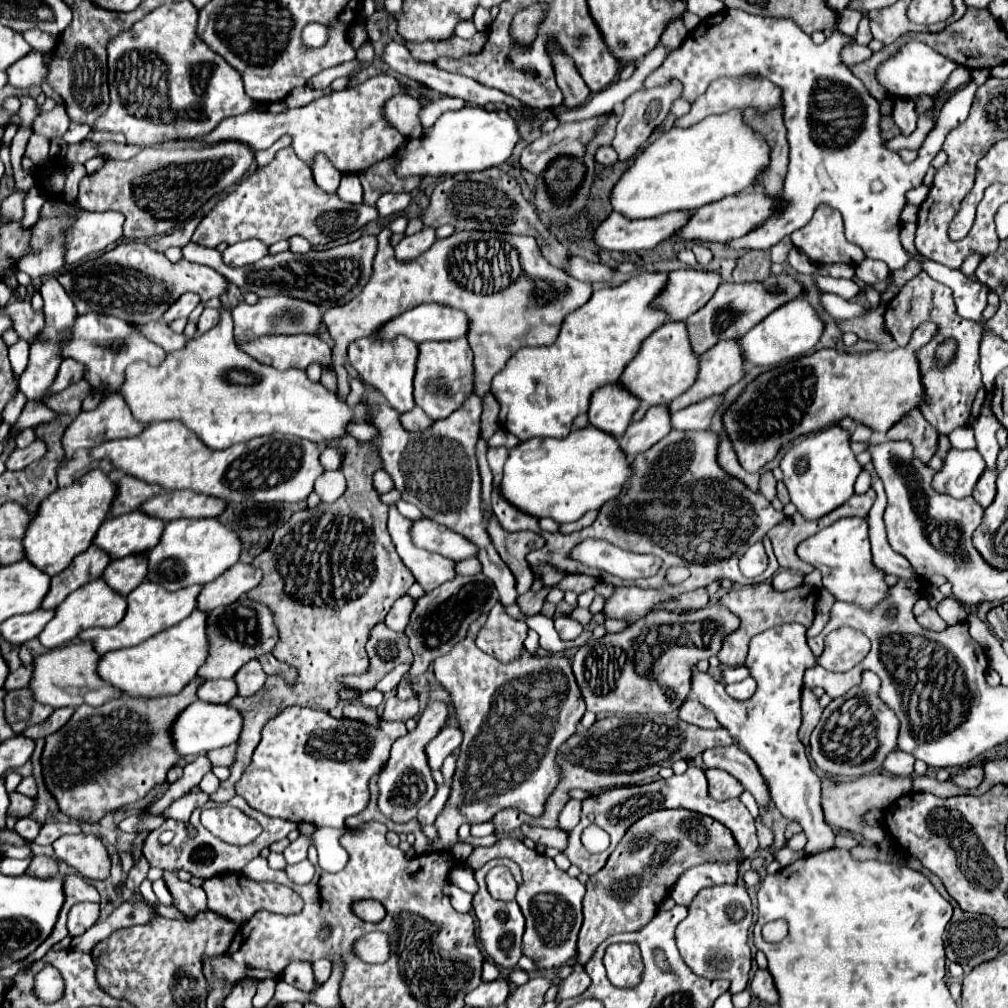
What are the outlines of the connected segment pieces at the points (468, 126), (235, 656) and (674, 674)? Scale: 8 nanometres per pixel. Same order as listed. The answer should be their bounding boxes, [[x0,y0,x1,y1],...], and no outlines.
[[395,106,519,176],[199,596,279,680],[573,604,737,714]]

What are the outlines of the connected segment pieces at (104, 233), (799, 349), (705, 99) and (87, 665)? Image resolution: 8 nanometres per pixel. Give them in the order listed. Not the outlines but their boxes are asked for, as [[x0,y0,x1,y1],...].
[[65,212,125,264],[739,298,825,366],[675,76,781,128],[29,642,121,708]]

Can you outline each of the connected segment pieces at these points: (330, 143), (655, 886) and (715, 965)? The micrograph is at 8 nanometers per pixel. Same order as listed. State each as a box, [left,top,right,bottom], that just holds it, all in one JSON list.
[[199,76,405,174],[577,810,737,966],[675,884,753,994]]

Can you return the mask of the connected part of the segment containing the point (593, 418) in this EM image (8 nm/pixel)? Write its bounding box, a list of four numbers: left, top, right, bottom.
[589,382,641,438]

